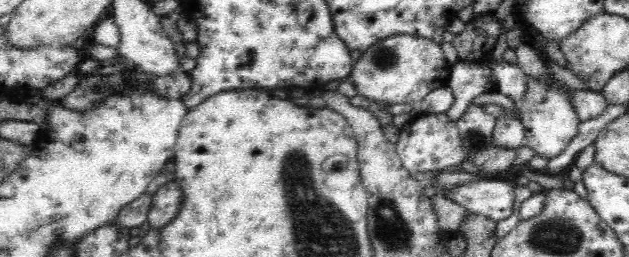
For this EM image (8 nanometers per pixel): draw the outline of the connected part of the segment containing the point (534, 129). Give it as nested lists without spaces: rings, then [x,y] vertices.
[[[528,77],[528,91],[522,99],[519,107],[522,113],[522,125],[524,126],[523,145],[534,152],[534,156],[552,159],[562,154],[562,151],[572,143],[576,136],[577,127],[580,123],[576,111],[572,108],[569,95],[566,92],[558,91],[558,82],[549,89],[545,83],[539,83]]]

